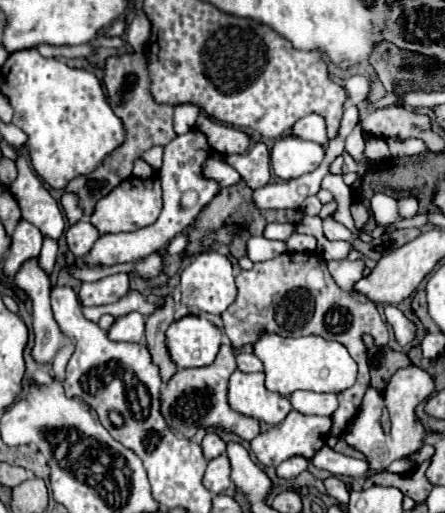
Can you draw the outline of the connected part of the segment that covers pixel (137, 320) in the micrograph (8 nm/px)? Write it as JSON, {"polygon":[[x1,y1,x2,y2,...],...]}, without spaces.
{"polygon":[[141,313,119,317,107,331,107,336,112,341,145,341,145,317]]}

